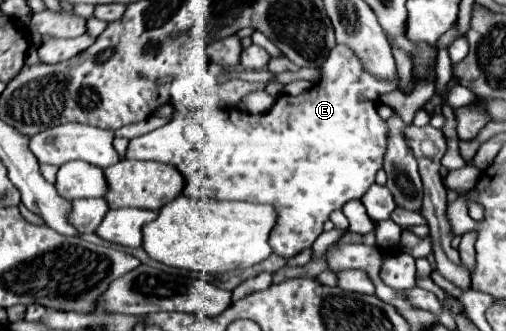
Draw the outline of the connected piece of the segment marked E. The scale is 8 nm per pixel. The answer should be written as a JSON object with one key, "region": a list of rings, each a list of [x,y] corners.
{"region":[[[336,44],[322,64],[322,78],[310,90],[302,92],[302,98],[282,94],[266,114],[246,114],[234,108],[176,112],[162,128],[130,140],[126,158],[156,160],[176,166],[186,178],[184,196],[190,198],[210,196],[218,200],[272,204],[278,212],[278,224],[270,234],[270,246],[274,254],[292,258],[312,246],[334,210],[340,210],[348,200],[362,198],[374,184],[374,176],[384,162],[388,140],[386,120],[376,112],[380,104],[378,96],[396,90],[398,84],[398,76],[394,80],[382,80],[370,74],[350,46]]]}

